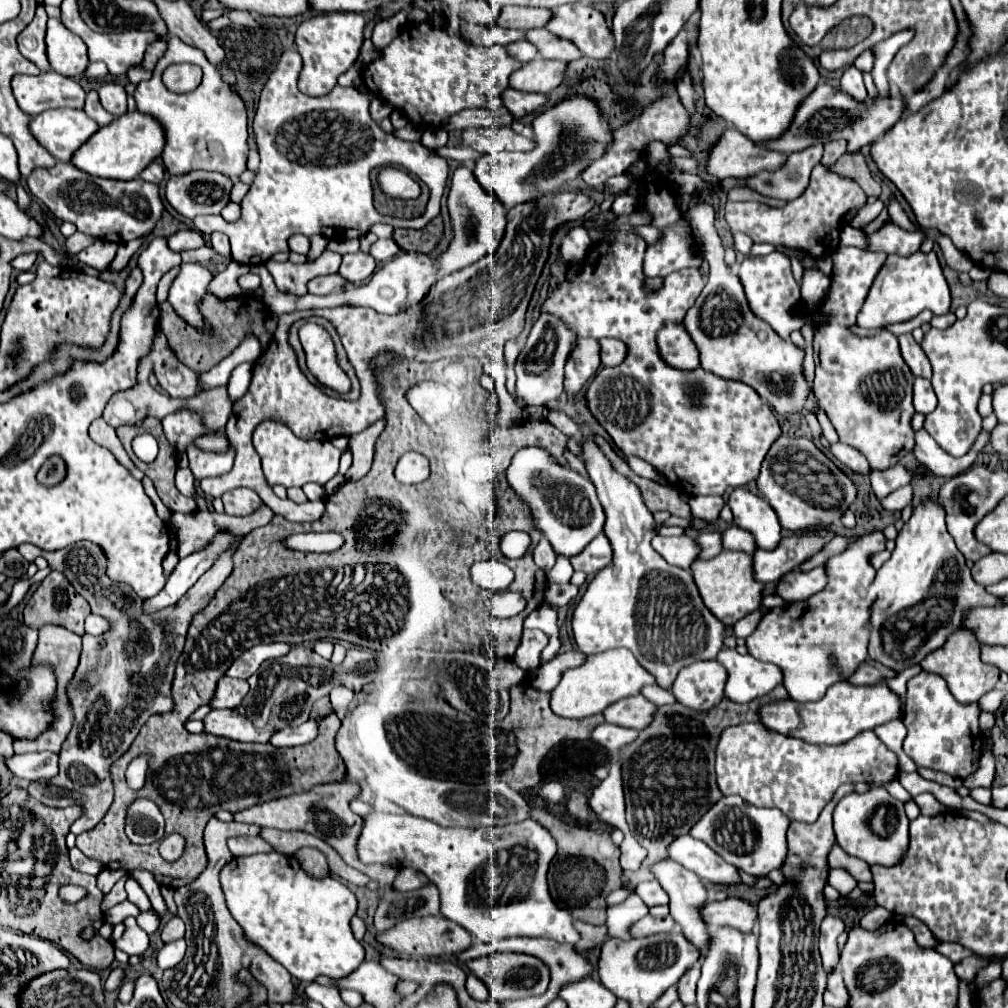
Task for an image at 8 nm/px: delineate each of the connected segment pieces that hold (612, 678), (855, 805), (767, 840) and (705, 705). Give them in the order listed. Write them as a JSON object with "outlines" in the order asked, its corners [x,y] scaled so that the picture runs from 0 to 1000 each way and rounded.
{"outlines":[[[[605,644],[593,650],[583,650],[581,658],[569,664],[563,664],[558,670],[558,676],[554,682],[548,686],[548,695],[546,701],[552,709],[556,711],[567,711],[567,713],[579,713],[591,707],[597,707],[603,699],[635,689],[637,682],[641,680],[651,680],[651,674],[639,666],[639,662],[631,656],[627,646],[623,644]]],[[[863,781],[859,787],[841,787],[827,803],[827,826],[831,838],[845,850],[863,858],[889,858],[901,842],[901,811],[897,797],[889,795],[877,781]]],[[[734,789],[716,791],[706,803],[685,822],[688,832],[704,838],[720,856],[730,858],[742,868],[760,870],[768,862],[776,862],[782,846],[780,822],[784,813],[770,801],[748,801],[740,799]]],[[[692,656],[679,662],[667,682],[673,697],[688,703],[702,705],[718,691],[720,664],[710,656]]]]}

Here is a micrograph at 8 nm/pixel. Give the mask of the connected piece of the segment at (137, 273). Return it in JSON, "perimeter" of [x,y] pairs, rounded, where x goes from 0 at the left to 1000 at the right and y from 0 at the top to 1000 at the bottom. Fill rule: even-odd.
{"perimeter":[[[135,263],[135,265],[129,269],[129,273],[125,275],[125,287],[123,287],[121,299],[119,299],[119,309],[121,309],[121,311],[127,307],[131,295],[135,293],[135,289],[137,289],[139,283],[141,283],[141,269],[139,269],[139,265]]]}

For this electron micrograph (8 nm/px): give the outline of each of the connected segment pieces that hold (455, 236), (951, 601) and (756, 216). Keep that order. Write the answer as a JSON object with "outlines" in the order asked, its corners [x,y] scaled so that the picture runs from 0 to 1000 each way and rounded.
{"outlines":[[[[454,166],[448,174],[448,184],[444,191],[444,209],[446,209],[446,219],[448,219],[448,239],[442,245],[440,251],[435,255],[435,269],[438,273],[456,269],[474,257],[490,251],[498,239],[500,227],[502,227],[502,207],[496,203],[496,197],[480,188],[468,168],[464,166]]],[[[917,497],[913,503],[907,505],[903,517],[891,529],[889,545],[887,545],[885,553],[869,568],[867,580],[873,584],[873,592],[865,600],[865,608],[863,608],[861,650],[863,650],[863,654],[867,654],[887,666],[905,662],[905,660],[913,658],[923,646],[933,644],[933,640],[937,640],[940,630],[952,624],[952,616],[956,614],[956,604],[994,598],[990,592],[978,588],[978,584],[964,574],[956,551],[950,547],[950,543],[946,541],[946,537],[938,525],[937,505],[929,497]]],[[[810,164],[804,176],[802,188],[788,199],[782,199],[778,205],[764,205],[750,199],[738,201],[720,201],[720,219],[726,229],[740,231],[748,241],[780,243],[786,247],[798,247],[806,255],[823,253],[831,245],[833,219],[845,205],[855,205],[859,201],[857,189],[839,176],[823,172],[817,164]]]]}

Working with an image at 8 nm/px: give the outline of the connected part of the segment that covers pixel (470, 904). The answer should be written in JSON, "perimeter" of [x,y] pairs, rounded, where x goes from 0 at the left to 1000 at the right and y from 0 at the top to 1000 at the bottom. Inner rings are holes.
{"perimeter":[[[367,807],[354,835],[355,850],[359,856],[381,856],[393,862],[411,860],[419,864],[437,885],[437,904],[446,914],[452,914],[466,924],[474,934],[490,936],[504,930],[542,930],[554,936],[571,936],[575,926],[569,920],[569,912],[562,902],[556,902],[544,886],[544,858],[552,848],[552,834],[534,814],[518,814],[500,820],[437,820],[425,813],[413,813],[411,809],[385,809]]]}

